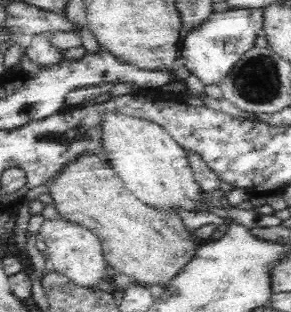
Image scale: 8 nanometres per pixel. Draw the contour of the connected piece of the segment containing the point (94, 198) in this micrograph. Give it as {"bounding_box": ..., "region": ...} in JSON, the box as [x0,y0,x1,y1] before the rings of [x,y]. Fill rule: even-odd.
{"bounding_box":[46,151,200,285],"region":[[[83,151],[66,162],[46,185],[59,216],[92,230],[109,266],[133,278],[133,283],[165,285],[200,246],[178,212],[147,205],[133,195],[103,155]]]}

